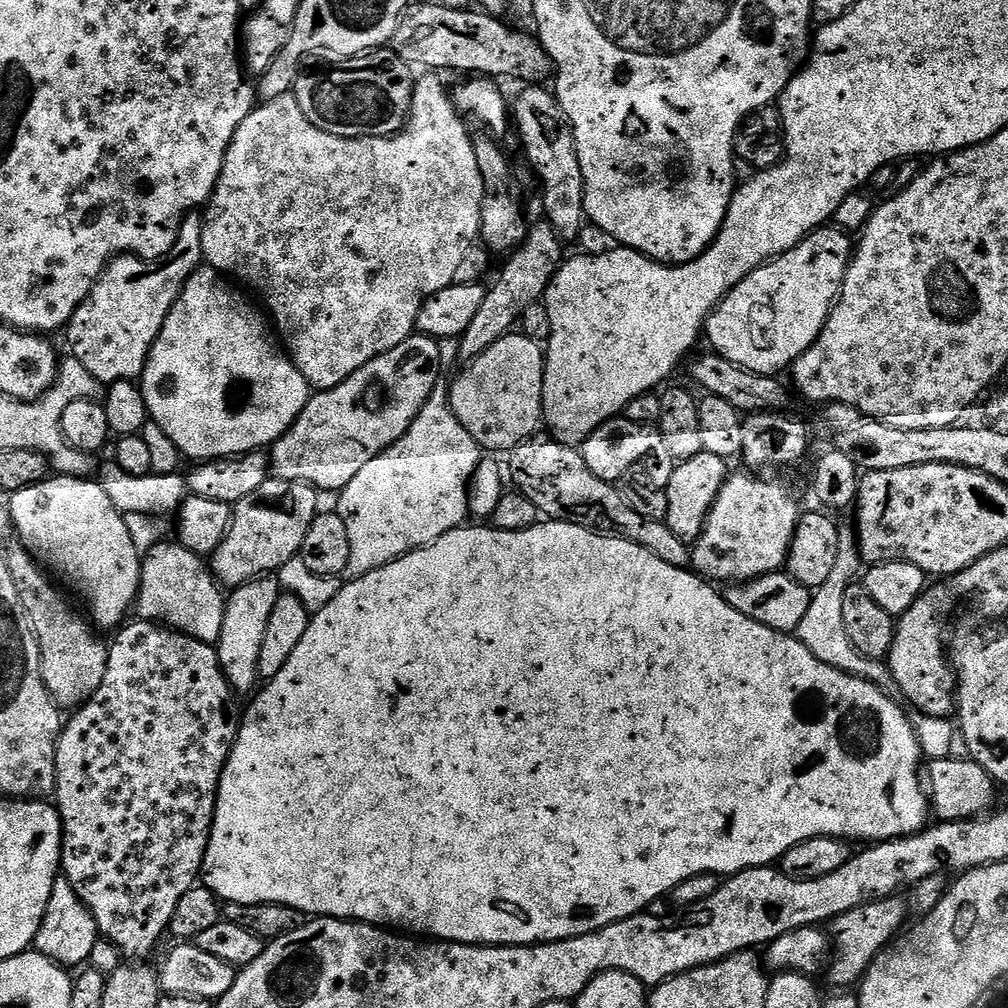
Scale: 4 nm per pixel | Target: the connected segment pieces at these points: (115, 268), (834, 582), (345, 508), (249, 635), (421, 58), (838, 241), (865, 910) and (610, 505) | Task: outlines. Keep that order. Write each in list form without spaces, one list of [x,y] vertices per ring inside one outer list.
[[[190,214],[180,229],[180,239],[176,247],[163,261],[157,272],[151,272],[149,261],[141,256],[121,254],[109,262],[100,276],[100,281],[93,286],[90,294],[78,306],[72,315],[66,335],[70,354],[98,378],[102,385],[110,385],[123,380],[135,381],[143,376],[150,350],[166,322],[176,300],[182,294],[188,277],[201,267],[204,260],[202,250],[203,219]]]
[[[844,514],[836,520],[838,526],[838,562],[834,562],[834,571],[830,578],[822,582],[822,586],[812,592],[810,610],[806,610],[806,618],[798,622],[795,637],[822,662],[834,666],[851,676],[869,680],[885,690],[895,689],[896,683],[890,674],[887,663],[883,660],[866,658],[866,654],[858,654],[854,642],[850,642],[850,634],[846,634],[846,621],[842,619],[842,598],[846,598],[846,590],[861,575],[862,561],[860,559],[860,545],[856,539],[856,529],[851,515]]]
[[[436,387],[430,394],[426,406],[414,418],[410,430],[395,444],[390,446],[378,458],[366,462],[346,487],[340,489],[338,511],[342,522],[346,522],[346,535],[350,537],[350,562],[346,562],[344,576],[348,580],[357,580],[407,552],[433,544],[442,534],[461,527],[464,519],[469,519],[468,484],[472,481],[474,470],[478,470],[482,459],[482,449],[474,438],[458,422],[448,402],[448,392]]]
[[[275,575],[257,576],[240,588],[231,589],[224,605],[222,634],[218,641],[220,669],[228,679],[233,693],[251,693],[260,680],[258,654],[262,654],[262,634],[266,634],[266,622],[274,610],[274,602],[282,595],[280,581]]]
[[[442,2],[409,3],[398,30],[392,35],[390,47],[408,64],[417,69],[424,68],[420,70],[449,68],[452,72],[468,72],[464,74],[475,74],[480,78],[509,76],[512,80],[525,80],[523,83],[528,86],[543,85],[554,76],[550,54],[546,54],[535,35],[515,32],[500,18],[483,10],[447,8]]]
[[[832,227],[817,228],[798,246],[775,260],[769,260],[761,268],[742,278],[742,282],[738,282],[738,286],[728,292],[708,318],[706,340],[712,343],[709,344],[711,351],[754,374],[770,376],[780,374],[784,367],[785,371],[796,363],[799,356],[804,355],[806,349],[812,347],[839,297],[848,261],[854,255],[853,241],[848,241],[846,233]]]
[[[903,895],[887,896],[885,900],[876,900],[873,904],[864,904],[861,908],[850,910],[836,917],[830,924],[830,944],[834,951],[830,956],[830,967],[826,977],[836,990],[848,990],[859,985],[865,972],[871,966],[878,953],[883,952],[889,944],[897,939],[900,927],[908,916]]]
[[[533,438],[513,448],[507,457],[506,472],[514,483],[515,491],[521,492],[534,506],[538,506],[541,517],[548,520],[564,520],[577,524],[602,536],[621,536],[640,548],[650,550],[662,562],[679,568],[692,568],[692,553],[689,541],[678,538],[667,522],[654,518],[642,518],[633,510],[630,502],[622,498],[615,483],[598,478],[582,458],[582,454],[568,444],[560,444],[551,438]]]

